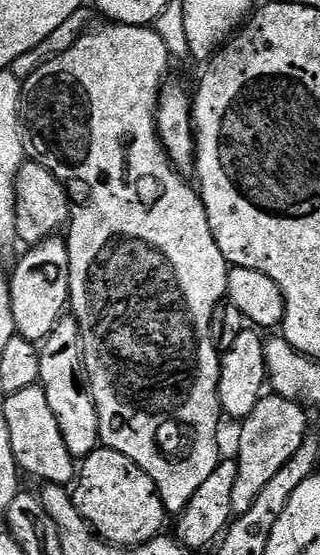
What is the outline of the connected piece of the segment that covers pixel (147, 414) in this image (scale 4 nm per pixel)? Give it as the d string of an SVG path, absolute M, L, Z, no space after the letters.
M103 24L96 30L79 38L68 50L60 52L56 58L39 66L21 82L19 91L19 121L25 154L30 161L45 167L49 173L67 189L71 203L69 229L65 234L67 251L69 252L69 303L70 317L75 319L79 329L79 339L83 345L83 367L87 373L93 404L100 417L99 441L106 449L121 452L121 456L129 456L137 468L141 468L153 480L157 492L163 501L164 511L168 515L178 516L193 500L193 492L205 484L205 479L213 473L221 461L219 455L219 360L220 351L210 340L210 320L214 309L227 296L227 271L229 264L217 248L217 240L213 240L213 232L209 228L207 213L203 200L194 185L178 173L167 158L155 129L155 114L158 108L159 93L165 85L167 65L173 62L173 55L167 49L165 40L151 26L120 26Z

